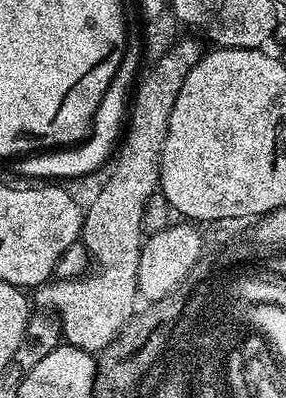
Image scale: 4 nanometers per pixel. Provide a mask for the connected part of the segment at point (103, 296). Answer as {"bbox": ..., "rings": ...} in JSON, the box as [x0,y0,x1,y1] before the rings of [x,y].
{"bbox":[34,36,204,353],"rings":[[[180,36],[174,47],[150,66],[147,77],[138,78],[125,121],[125,136],[114,158],[115,166],[103,190],[92,199],[91,206],[86,206],[83,214],[81,242],[90,257],[90,269],[83,276],[71,280],[55,279],[34,290],[34,304],[36,301],[40,310],[54,314],[62,340],[68,345],[79,341],[77,348],[86,353],[102,353],[131,310],[132,294],[139,289],[137,263],[145,240],[143,216],[146,205],[159,189],[159,160],[169,131],[169,115],[173,115],[173,103],[177,103],[177,95],[181,95],[185,75],[193,71],[204,52],[204,46],[199,46],[193,38]]]}

